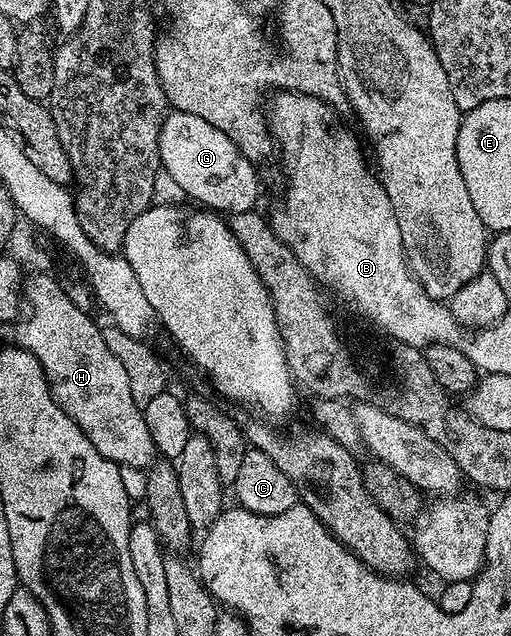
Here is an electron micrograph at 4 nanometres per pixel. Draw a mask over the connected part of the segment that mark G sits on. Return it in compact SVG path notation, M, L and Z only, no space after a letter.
M171 110L161 124L159 133L159 164L164 175L168 174L200 207L223 216L240 214L256 209L259 198L259 174L256 163L243 155L213 124L189 116L189 112Z

